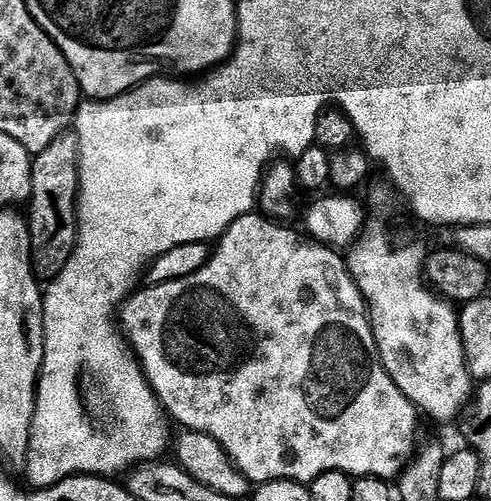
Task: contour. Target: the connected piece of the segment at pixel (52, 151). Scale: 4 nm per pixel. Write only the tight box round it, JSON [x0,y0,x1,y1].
[26,139,78,283]

